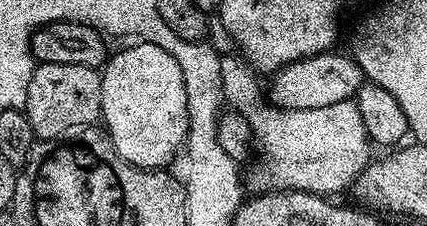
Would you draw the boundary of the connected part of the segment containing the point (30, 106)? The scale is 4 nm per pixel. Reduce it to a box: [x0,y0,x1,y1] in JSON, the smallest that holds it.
[23,63,101,142]

